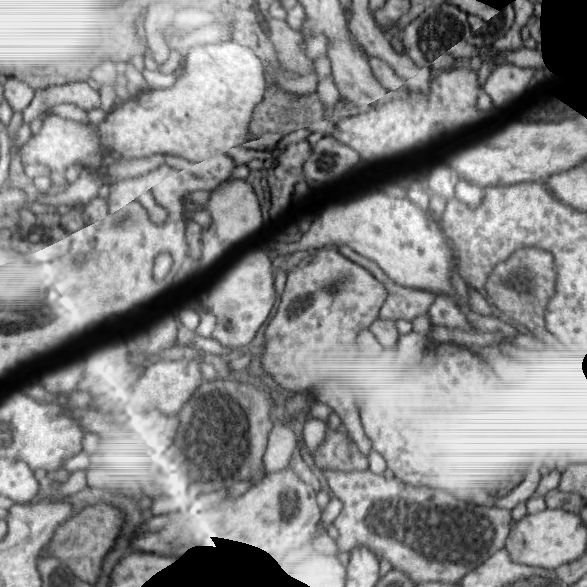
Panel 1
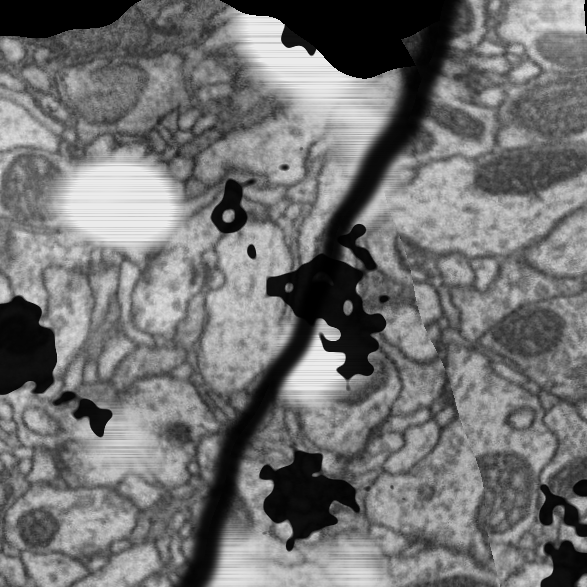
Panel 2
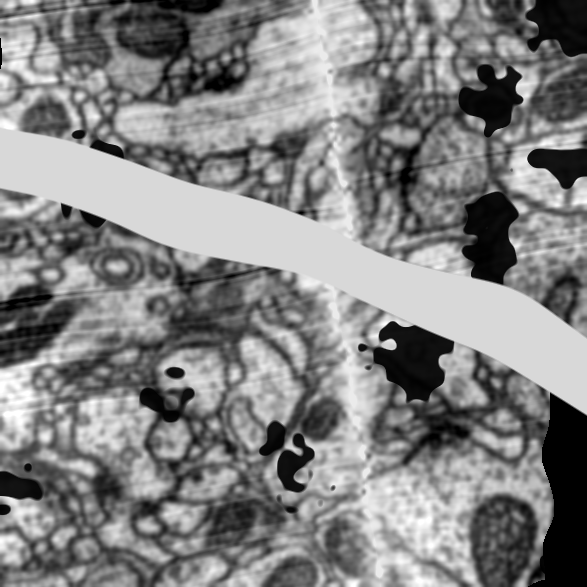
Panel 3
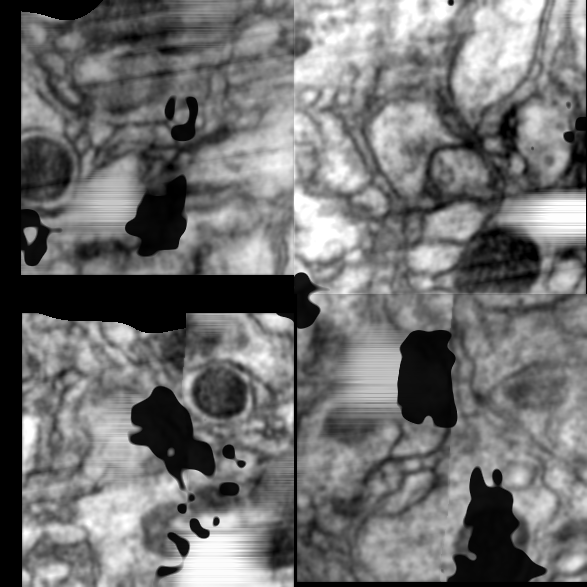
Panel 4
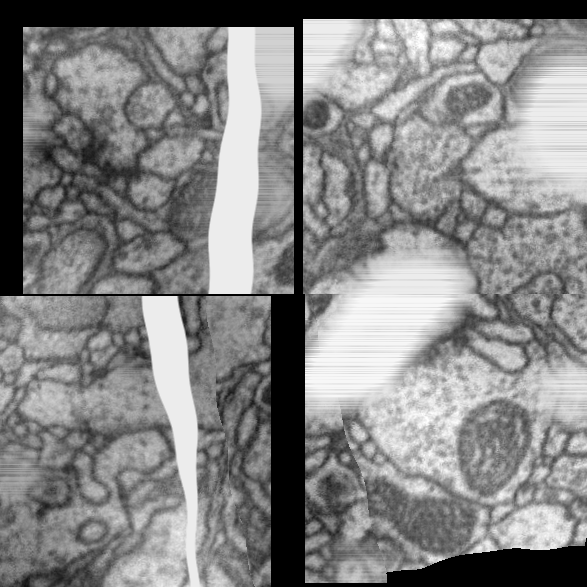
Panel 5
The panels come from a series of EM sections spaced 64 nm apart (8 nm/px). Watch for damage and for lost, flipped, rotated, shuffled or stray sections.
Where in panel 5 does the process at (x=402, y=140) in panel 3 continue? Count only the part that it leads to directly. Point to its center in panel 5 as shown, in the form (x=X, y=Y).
(x=365, y=119)

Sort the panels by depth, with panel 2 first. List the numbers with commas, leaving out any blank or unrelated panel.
2, 4, 1, 5, 3

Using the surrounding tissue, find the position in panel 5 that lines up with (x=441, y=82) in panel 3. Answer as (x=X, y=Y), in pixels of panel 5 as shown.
(x=417, y=71)

